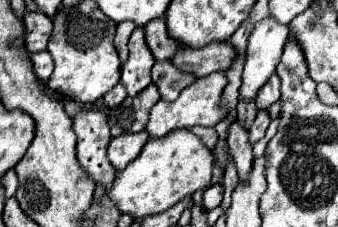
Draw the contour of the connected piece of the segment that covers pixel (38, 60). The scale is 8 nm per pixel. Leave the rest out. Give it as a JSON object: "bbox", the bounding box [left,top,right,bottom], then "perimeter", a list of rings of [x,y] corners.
{"bbox":[31,51,53,83],"perimeter":[[[41,51],[41,53],[33,53],[31,55],[31,63],[33,63],[33,71],[35,71],[35,77],[43,83],[49,81],[51,77],[51,71],[53,71],[53,59],[49,55],[49,51]]]}

